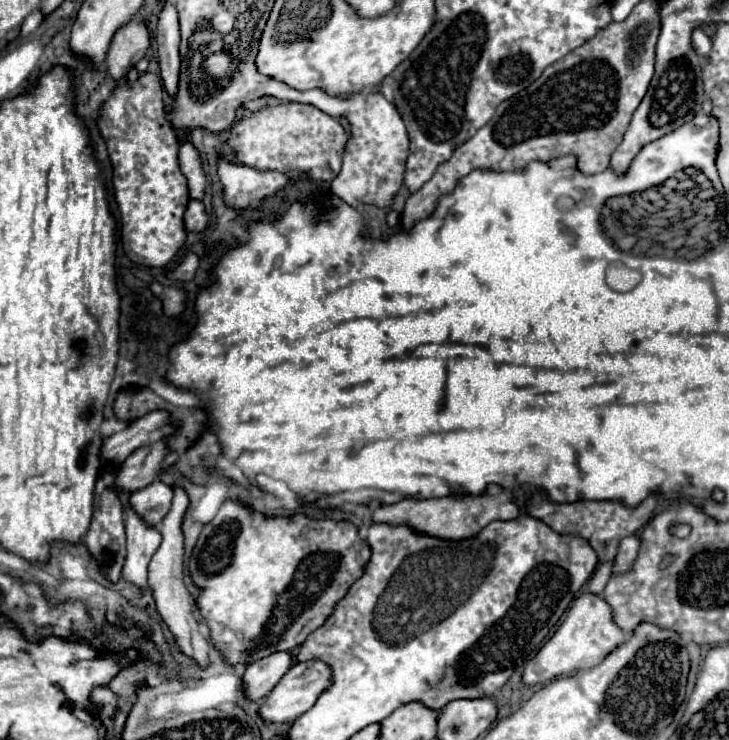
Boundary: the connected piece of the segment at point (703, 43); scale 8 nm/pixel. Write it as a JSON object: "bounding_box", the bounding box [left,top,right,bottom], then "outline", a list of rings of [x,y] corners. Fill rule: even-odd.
{"bounding_box":[693,28,711,58],"outline":[[[697,28],[697,30],[693,32],[693,48],[695,48],[697,54],[703,56],[703,58],[707,58],[709,52],[711,52],[711,40],[707,38],[707,34],[705,34],[701,28]]]}

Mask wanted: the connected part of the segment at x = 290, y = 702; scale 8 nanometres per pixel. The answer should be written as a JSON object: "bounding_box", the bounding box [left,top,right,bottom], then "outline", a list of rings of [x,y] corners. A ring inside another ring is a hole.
{"bounding_box":[261,660,333,724],"outline":[[[307,660],[307,662],[297,662],[289,668],[289,672],[279,680],[279,684],[273,688],[273,692],[265,698],[263,706],[261,706],[261,716],[265,718],[267,724],[271,722],[287,722],[287,720],[295,720],[301,714],[305,714],[309,708],[313,708],[313,704],[317,702],[317,698],[331,688],[333,684],[333,670],[329,664],[321,662],[321,660]]]}

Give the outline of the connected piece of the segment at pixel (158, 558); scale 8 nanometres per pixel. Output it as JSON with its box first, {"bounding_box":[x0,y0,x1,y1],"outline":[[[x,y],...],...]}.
{"bounding_box":[149,486,211,666],"outline":[[[175,486],[175,498],[173,498],[173,506],[167,512],[167,516],[163,518],[159,530],[163,536],[163,542],[159,546],[159,550],[155,552],[155,556],[151,558],[149,564],[149,586],[153,590],[155,602],[157,602],[157,610],[159,616],[167,622],[169,630],[173,632],[179,650],[183,650],[187,656],[195,658],[201,666],[209,664],[209,652],[211,652],[211,644],[207,640],[207,636],[203,634],[201,622],[199,622],[199,614],[195,610],[195,602],[187,592],[187,586],[183,582],[183,518],[185,512],[189,508],[189,496],[181,486]]]}

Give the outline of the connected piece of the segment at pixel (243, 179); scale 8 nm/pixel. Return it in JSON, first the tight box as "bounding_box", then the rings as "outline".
{"bounding_box":[219,160,289,210],"outline":[[[219,160],[219,174],[223,184],[223,202],[233,210],[259,210],[267,198],[277,196],[289,186],[281,172],[257,172],[249,166],[227,164]]]}

